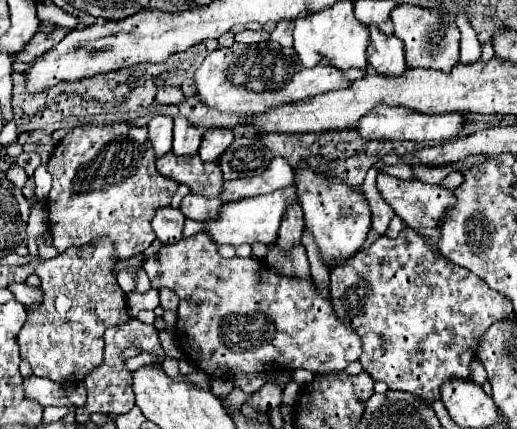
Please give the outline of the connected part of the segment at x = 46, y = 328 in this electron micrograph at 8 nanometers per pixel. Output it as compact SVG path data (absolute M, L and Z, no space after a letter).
M99 237L99 241L91 241L91 245L67 249L37 267L35 273L41 277L45 301L27 315L27 321L17 335L21 359L31 365L33 375L57 383L65 383L71 377L83 381L93 367L103 363L105 329L131 319L127 313L127 295L119 289L115 279L117 261L111 241Z

